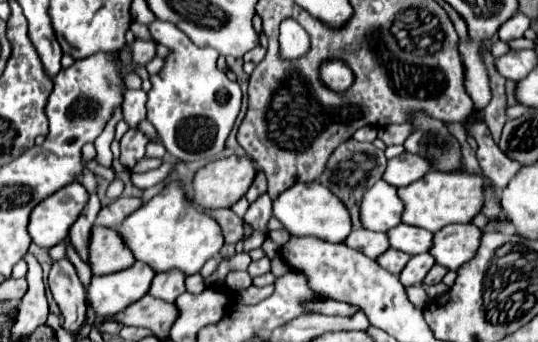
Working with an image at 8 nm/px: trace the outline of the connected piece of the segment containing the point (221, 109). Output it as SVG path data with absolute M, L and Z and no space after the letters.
M154 19L148 25L150 35L154 37L154 41L166 45L172 53L166 57L166 65L158 75L152 75L152 89L148 91L148 121L156 127L156 133L162 141L162 145L166 147L166 151L178 159L178 161L198 161L198 159L212 159L216 157L226 143L226 137L234 125L234 119L240 111L240 101L242 101L242 93L238 83L230 81L222 71L216 69L216 59L218 53L210 47L196 47L174 23L170 21L160 21Z

